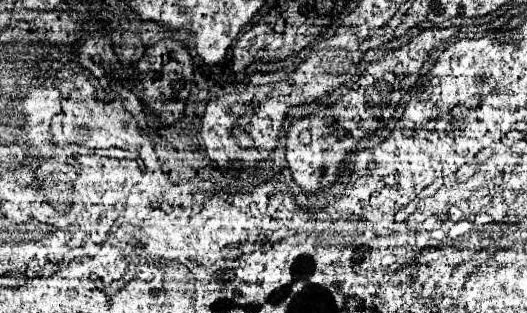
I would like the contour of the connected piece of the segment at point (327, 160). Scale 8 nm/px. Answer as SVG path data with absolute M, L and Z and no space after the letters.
M450 27L422 29L404 47L386 51L382 59L372 61L366 67L366 71L358 77L358 81L350 85L348 91L336 103L318 105L314 113L294 119L284 135L286 160L294 181L306 193L314 193L316 189L322 189L328 183L332 183L342 169L340 163L346 161L346 153L356 149L356 141L366 133L386 127L386 121L394 113L394 107L400 103L402 93L408 91L414 85L416 77L420 75L422 63L428 59L428 53L452 35L454 33L450 31Z

